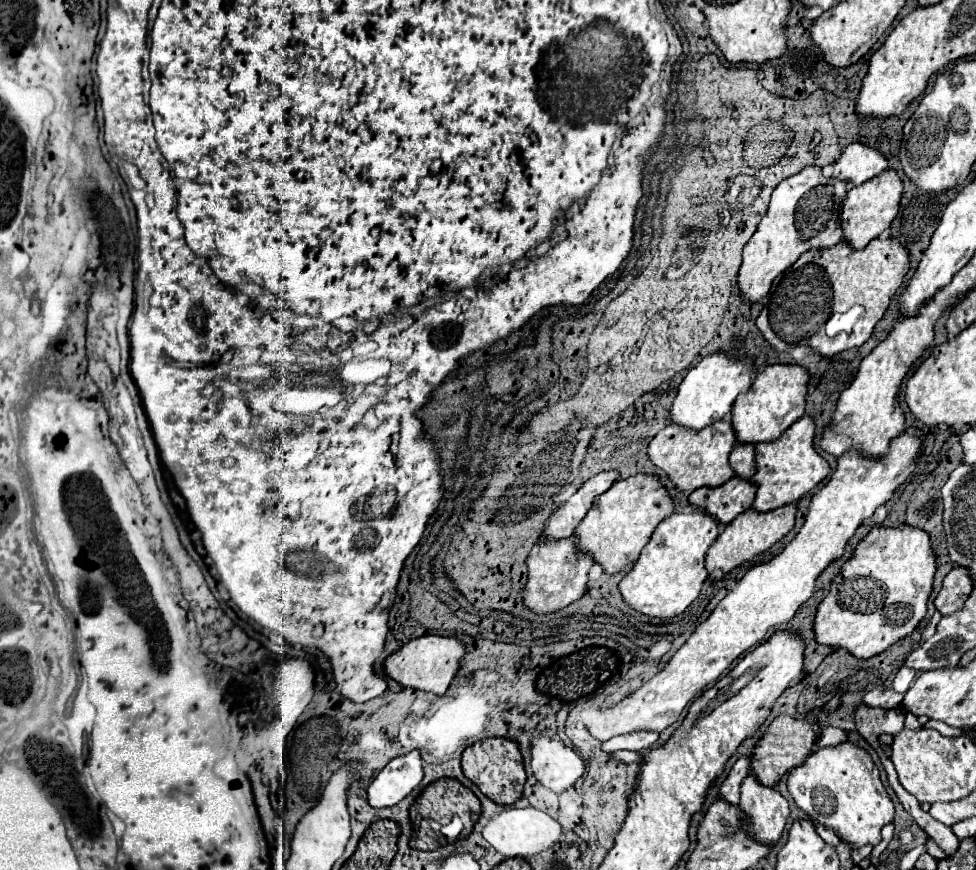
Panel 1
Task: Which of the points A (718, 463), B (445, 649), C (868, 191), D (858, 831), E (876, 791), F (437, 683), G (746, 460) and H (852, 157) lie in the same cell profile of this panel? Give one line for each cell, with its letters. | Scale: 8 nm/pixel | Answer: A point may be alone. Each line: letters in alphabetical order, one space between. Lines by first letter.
A
B F
C
D E
G
H

